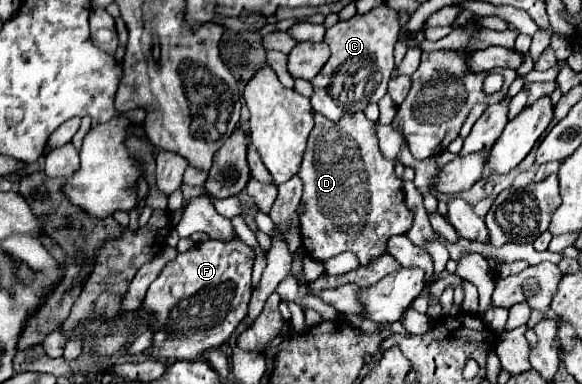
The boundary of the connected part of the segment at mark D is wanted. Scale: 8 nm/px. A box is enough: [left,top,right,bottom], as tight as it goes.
[299,112,413,266]

